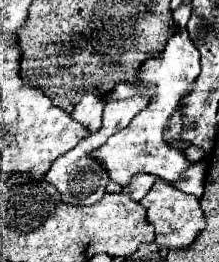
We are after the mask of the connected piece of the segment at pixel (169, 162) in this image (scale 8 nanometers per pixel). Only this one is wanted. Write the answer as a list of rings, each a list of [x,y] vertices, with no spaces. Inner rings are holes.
[[[182,29],[168,39],[168,43],[160,55],[142,61],[137,72],[136,83],[131,85],[119,83],[112,91],[106,93],[103,97],[105,102],[113,100],[113,98],[129,98],[142,91],[148,91],[148,89],[156,91],[148,103],[150,107],[140,111],[126,129],[122,129],[120,133],[114,133],[100,149],[94,151],[94,157],[106,167],[108,175],[112,175],[110,177],[112,181],[116,181],[124,187],[132,175],[152,173],[152,175],[162,177],[168,183],[174,183],[174,181],[182,179],[182,175],[188,167],[192,167],[192,163],[186,159],[184,151],[178,147],[172,147],[164,139],[164,131],[168,127],[172,113],[176,111],[176,107],[180,103],[182,93],[188,89],[188,85],[192,85],[192,81],[196,79],[198,73],[200,73],[198,49],[194,47],[192,39],[188,37],[188,31]],[[130,149],[136,149],[136,153]]]

